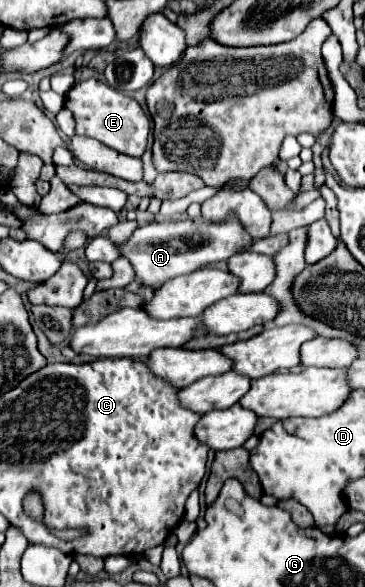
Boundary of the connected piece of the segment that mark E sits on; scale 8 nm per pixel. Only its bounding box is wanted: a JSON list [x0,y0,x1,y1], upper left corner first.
[64,78,150,158]

